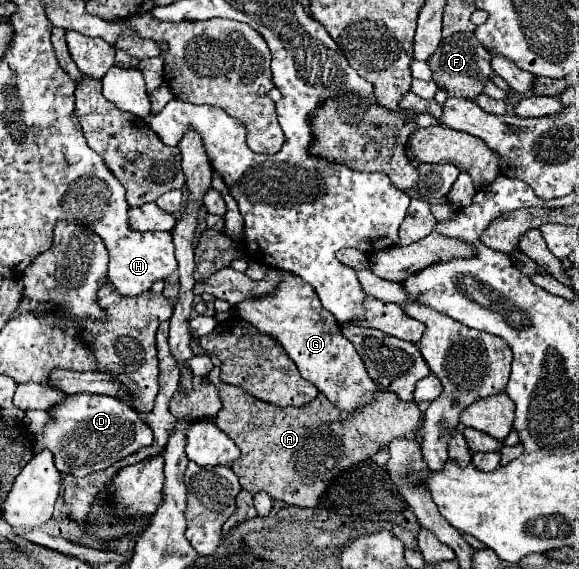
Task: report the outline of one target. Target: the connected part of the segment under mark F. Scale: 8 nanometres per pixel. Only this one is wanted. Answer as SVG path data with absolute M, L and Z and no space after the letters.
M457 32L449 40L441 40L435 54L429 58L429 66L435 72L435 82L453 92L453 96L477 98L483 84L491 78L491 54L475 40L473 32Z

